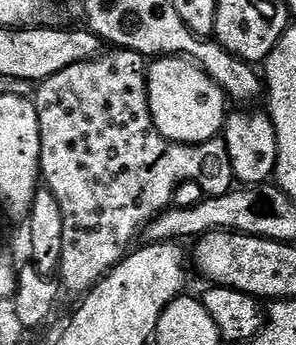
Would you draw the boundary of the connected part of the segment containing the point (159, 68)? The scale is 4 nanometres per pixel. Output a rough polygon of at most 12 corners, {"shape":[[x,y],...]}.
{"shape":[[188,57],[149,62],[150,114],[170,141],[221,134],[228,98]]}

